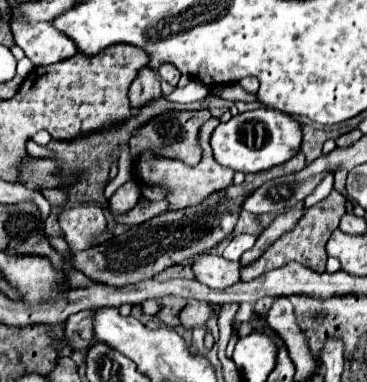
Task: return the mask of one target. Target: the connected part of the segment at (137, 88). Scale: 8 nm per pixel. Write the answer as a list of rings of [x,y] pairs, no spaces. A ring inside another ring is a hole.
[[[143,67],[139,71],[139,77],[131,83],[129,89],[129,101],[131,101],[131,113],[137,115],[139,109],[155,99],[161,97],[161,89],[159,89],[159,77],[149,71],[149,67]]]

